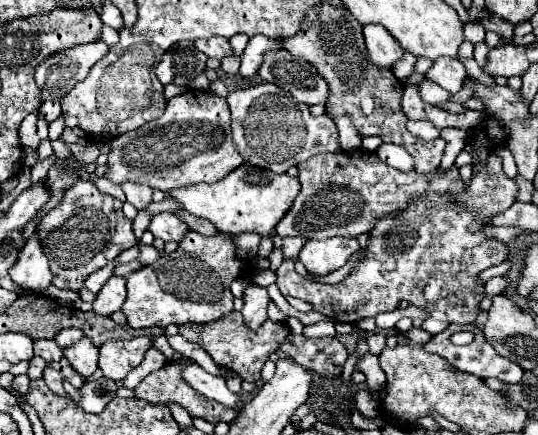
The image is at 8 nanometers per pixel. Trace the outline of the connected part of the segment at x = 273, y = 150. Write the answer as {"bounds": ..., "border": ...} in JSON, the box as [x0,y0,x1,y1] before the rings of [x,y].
{"bounds":[227,83,341,173],"border":[[[259,83],[249,89],[233,91],[229,93],[227,103],[233,119],[233,143],[249,165],[285,173],[289,167],[299,165],[313,155],[333,153],[341,147],[337,125],[329,115],[313,117],[305,103],[299,103],[293,95],[281,91],[273,83]]]}

